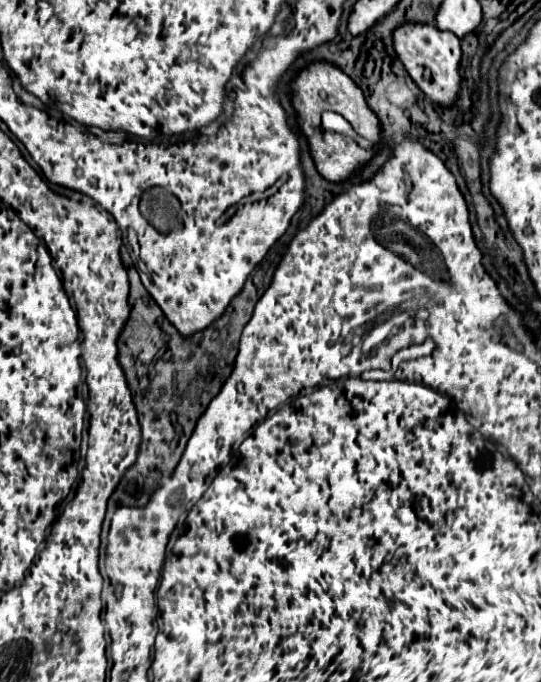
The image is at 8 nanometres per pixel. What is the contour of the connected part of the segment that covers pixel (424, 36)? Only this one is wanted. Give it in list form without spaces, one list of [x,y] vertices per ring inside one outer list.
[[[406,23],[394,31],[394,49],[398,59],[404,63],[412,81],[420,87],[420,91],[432,99],[436,105],[450,109],[454,107],[462,77],[460,77],[460,39],[450,31],[438,31],[438,27],[426,27],[418,23]]]

